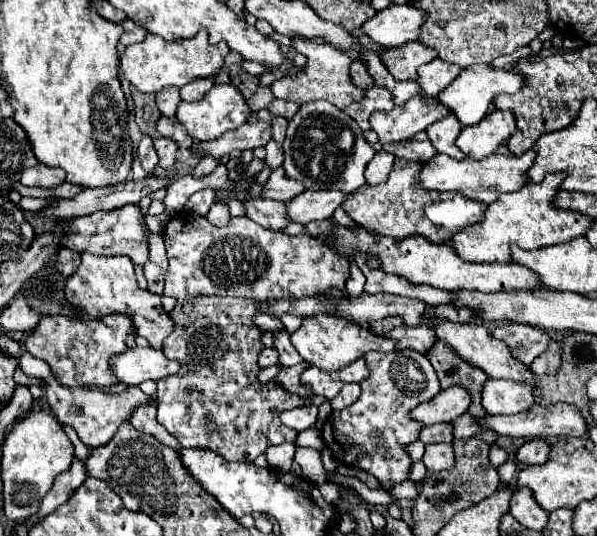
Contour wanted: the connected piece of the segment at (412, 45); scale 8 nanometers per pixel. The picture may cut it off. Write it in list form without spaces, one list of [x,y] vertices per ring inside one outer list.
[[[409,41],[401,47],[387,49],[383,63],[397,81],[417,81],[417,69],[437,57],[437,51],[421,41]]]

